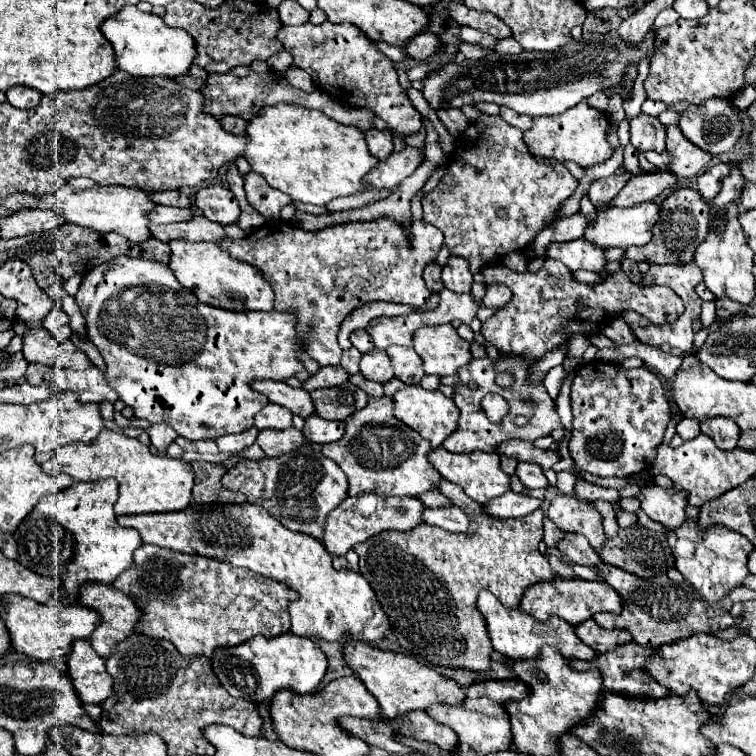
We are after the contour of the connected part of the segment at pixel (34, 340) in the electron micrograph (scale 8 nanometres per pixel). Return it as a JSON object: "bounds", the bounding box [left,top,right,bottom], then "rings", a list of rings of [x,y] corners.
{"bounds":[24,329,92,369],"rings":[[[28,329],[24,335],[24,357],[30,363],[44,363],[48,366],[68,367],[68,369],[88,369],[92,361],[71,341],[56,343],[56,339],[46,329]]]}

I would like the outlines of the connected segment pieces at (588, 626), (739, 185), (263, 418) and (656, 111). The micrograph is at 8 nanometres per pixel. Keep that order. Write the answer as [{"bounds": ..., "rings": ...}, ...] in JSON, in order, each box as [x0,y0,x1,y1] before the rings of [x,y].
[{"bounds":[576,619,632,653],"rings":[[[588,619],[580,625],[576,625],[576,635],[598,653],[616,649],[616,647],[632,641],[632,635],[628,635],[628,631],[616,631],[616,629],[608,631],[604,627],[596,625],[594,619]]]},{"bounds":[710,161,744,211],"rings":[[[730,161],[730,175],[728,179],[724,179],[724,187],[722,191],[716,195],[716,199],[710,203],[710,211],[716,211],[720,207],[726,207],[726,203],[734,203],[736,199],[740,199],[742,189],[744,189],[744,179],[740,179],[740,171],[736,171],[738,161]]]},{"bounds":[254,403,292,429],"rings":[[[268,403],[254,419],[254,425],[262,429],[288,429],[292,427],[292,413],[280,405]]]},{"bounds":[642,99,678,117],"rings":[[[646,99],[646,101],[644,101],[644,105],[642,105],[642,111],[644,111],[644,113],[648,113],[648,115],[658,117],[658,115],[660,115],[662,111],[666,111],[668,107],[678,107],[678,103],[674,103],[674,105],[666,105],[666,103],[662,103],[662,101]]]}]

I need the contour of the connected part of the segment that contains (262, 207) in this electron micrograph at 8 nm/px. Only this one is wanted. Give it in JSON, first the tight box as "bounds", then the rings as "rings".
{"bounds":[244,171,294,221],"rings":[[[250,171],[244,177],[244,189],[246,189],[246,199],[248,203],[262,213],[268,221],[272,219],[280,219],[280,209],[284,205],[294,205],[292,199],[288,199],[288,195],[276,191],[274,187],[268,187],[268,183],[254,171]]]}

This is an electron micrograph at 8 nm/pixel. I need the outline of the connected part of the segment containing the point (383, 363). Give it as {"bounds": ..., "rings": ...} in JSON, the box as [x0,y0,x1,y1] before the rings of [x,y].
{"bounds":[360,349,394,383],"rings":[[[372,349],[362,355],[360,371],[364,373],[366,379],[378,381],[378,383],[388,383],[394,377],[392,361],[388,359],[386,351],[380,351],[380,349]]]}

